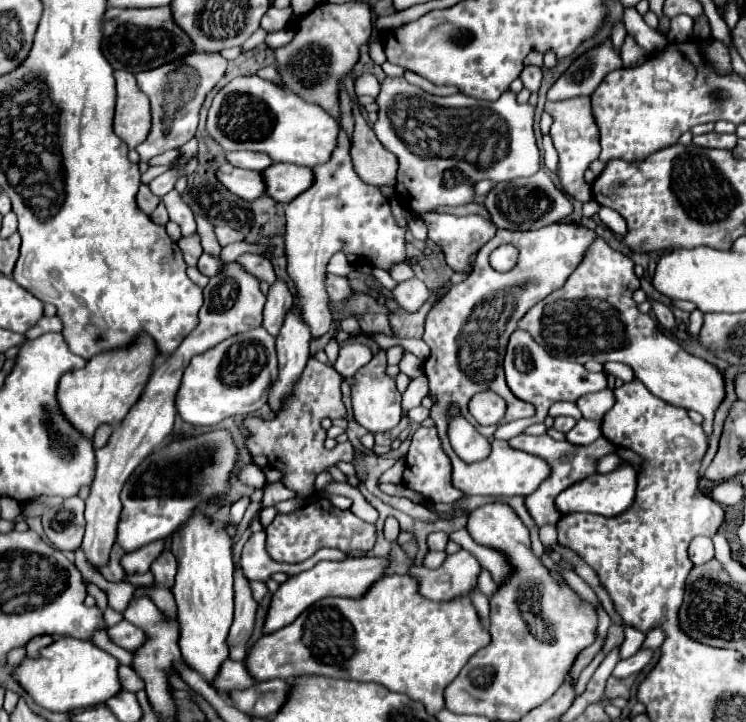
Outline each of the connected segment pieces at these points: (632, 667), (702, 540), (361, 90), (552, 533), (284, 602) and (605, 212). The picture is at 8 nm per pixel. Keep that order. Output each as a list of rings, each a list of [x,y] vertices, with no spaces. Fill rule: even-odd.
[[[639,651],[635,657],[619,661],[613,669],[613,677],[623,679],[623,677],[629,677],[633,673],[639,673],[651,661],[651,657],[653,657],[653,651]]]
[[[695,537],[689,545],[689,557],[695,565],[707,563],[713,557],[713,543],[709,537]]]
[[[363,75],[355,83],[357,95],[371,95],[375,99],[379,95],[379,89],[381,89],[381,85],[377,83],[377,79],[373,75]]]
[[[547,525],[547,527],[541,527],[539,529],[539,539],[543,543],[545,549],[551,549],[551,545],[557,543],[557,531],[553,525]]]
[[[349,557],[345,561],[321,561],[313,569],[289,577],[285,583],[279,585],[279,589],[271,597],[271,605],[267,609],[263,623],[263,633],[269,635],[273,631],[279,631],[281,627],[287,627],[299,617],[299,613],[303,613],[309,605],[313,605],[323,597],[353,597],[353,599],[363,597],[369,585],[383,575],[385,567],[387,567],[387,559]]]
[[[602,206],[599,211],[599,219],[601,219],[611,231],[615,231],[615,233],[619,233],[619,235],[627,235],[627,223],[623,221],[623,217],[621,217],[617,211]]]

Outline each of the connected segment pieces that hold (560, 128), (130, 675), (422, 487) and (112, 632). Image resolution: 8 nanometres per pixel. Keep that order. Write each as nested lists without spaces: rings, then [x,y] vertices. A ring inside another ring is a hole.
[[[573,97],[567,101],[547,101],[545,111],[553,117],[551,137],[559,153],[557,177],[561,181],[561,187],[567,195],[585,203],[591,199],[591,187],[583,181],[583,173],[589,167],[589,163],[599,157],[599,127],[595,125],[595,117],[591,113],[591,97]]]
[[[119,665],[119,681],[121,681],[121,689],[127,689],[127,691],[143,689],[143,681],[125,665]]]
[[[419,427],[413,435],[409,453],[407,453],[407,465],[405,465],[405,473],[403,473],[403,485],[421,493],[431,505],[435,503],[447,503],[447,505],[455,505],[461,499],[467,499],[467,495],[459,489],[455,489],[451,485],[451,463],[449,457],[443,453],[439,437],[437,437],[437,429],[435,427]]]
[[[121,621],[121,623],[117,623],[115,627],[111,627],[111,629],[107,631],[107,635],[109,635],[109,639],[111,639],[115,645],[119,645],[119,647],[123,647],[123,649],[127,649],[127,651],[137,649],[137,647],[145,641],[143,633],[141,633],[135,625],[131,627],[131,623],[127,623],[127,621]]]

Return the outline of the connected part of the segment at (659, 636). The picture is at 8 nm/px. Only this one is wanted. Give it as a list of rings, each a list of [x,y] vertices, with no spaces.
[[[661,629],[649,631],[649,633],[647,633],[645,643],[641,645],[641,649],[659,649],[659,647],[661,647],[661,643],[663,643],[663,639],[665,639],[665,635],[663,635],[663,631],[661,631]]]

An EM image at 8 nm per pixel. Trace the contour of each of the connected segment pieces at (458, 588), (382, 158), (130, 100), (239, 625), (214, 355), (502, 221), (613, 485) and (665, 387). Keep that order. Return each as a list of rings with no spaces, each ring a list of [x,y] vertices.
[[[461,549],[455,555],[447,555],[439,569],[413,565],[407,575],[417,579],[421,597],[427,597],[431,601],[453,601],[457,597],[469,597],[473,593],[479,573],[481,565],[477,559]]]
[[[356,104],[352,107],[352,113],[355,129],[351,137],[351,159],[357,175],[369,185],[393,187],[397,173],[397,157],[379,143],[373,129],[367,125],[364,117],[361,117]]]
[[[115,71],[117,81],[117,105],[113,117],[115,135],[135,149],[149,133],[149,99],[145,93],[139,93],[133,73]]]
[[[237,567],[235,571],[235,615],[233,615],[233,625],[229,629],[229,635],[227,635],[227,647],[231,649],[229,659],[233,661],[243,661],[247,655],[247,639],[253,629],[255,607],[257,603],[251,597],[247,579]]]
[[[263,327],[233,335],[209,351],[195,355],[183,373],[175,399],[183,421],[191,425],[217,425],[235,415],[249,415],[267,403],[267,389],[277,377],[275,337]]]
[[[545,171],[535,173],[527,179],[515,179],[509,183],[497,183],[491,193],[485,199],[485,207],[493,217],[493,223],[499,229],[511,229],[511,231],[527,231],[551,225],[555,221],[563,221],[571,215],[573,205],[569,197],[553,185],[549,175]]]
[[[623,461],[619,469],[613,469],[609,473],[593,473],[591,477],[585,477],[583,481],[577,481],[577,485],[567,487],[559,497],[555,497],[555,507],[559,513],[597,513],[603,517],[615,517],[623,513],[635,499],[635,485],[637,485],[637,471],[629,461]]]
[[[597,237],[583,261],[577,265],[577,281],[569,279],[567,289],[557,289],[543,301],[533,305],[523,319],[519,329],[529,331],[543,349],[559,359],[575,363],[627,363],[635,377],[663,401],[697,411],[703,415],[703,429],[709,439],[713,430],[713,415],[725,399],[725,373],[681,349],[673,337],[665,335],[657,321],[649,315],[639,313],[637,303],[631,299],[633,291],[639,289],[639,277],[633,271],[635,263],[611,249],[603,237]]]

